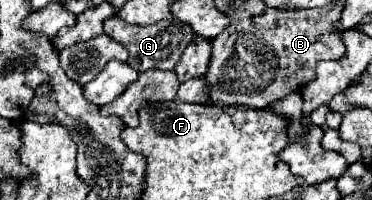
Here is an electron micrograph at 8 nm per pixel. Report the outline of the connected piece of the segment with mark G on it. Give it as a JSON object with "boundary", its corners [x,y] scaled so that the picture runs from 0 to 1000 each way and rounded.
{"boundary":[[[301,80],[280,110],[280,170],[290,170],[301,200],[312,200],[317,220],[328,220],[344,250],[344,320],[371,360],[392,360],[403,340],[468,350],[489,260],[522,190],[516,140],[473,90],[419,110],[419,130],[344,130],[344,120],[323,110],[312,80]]]}

